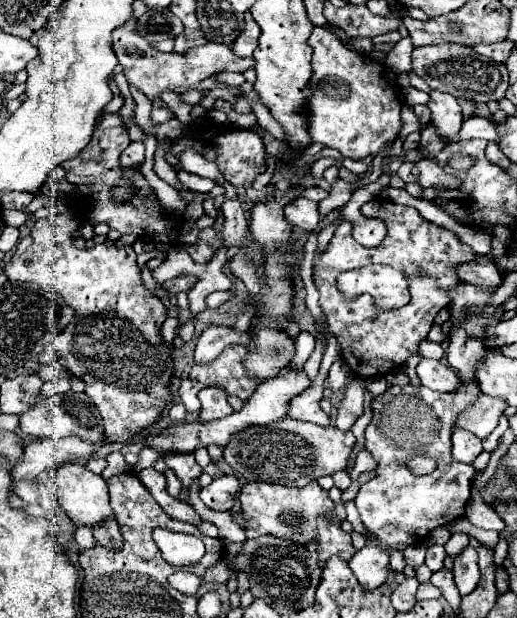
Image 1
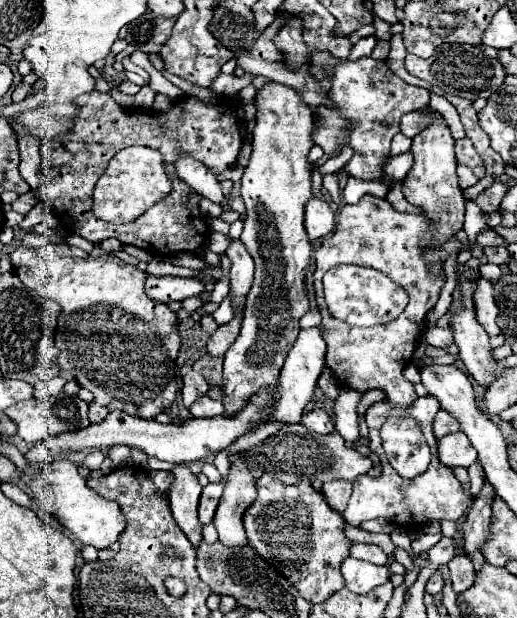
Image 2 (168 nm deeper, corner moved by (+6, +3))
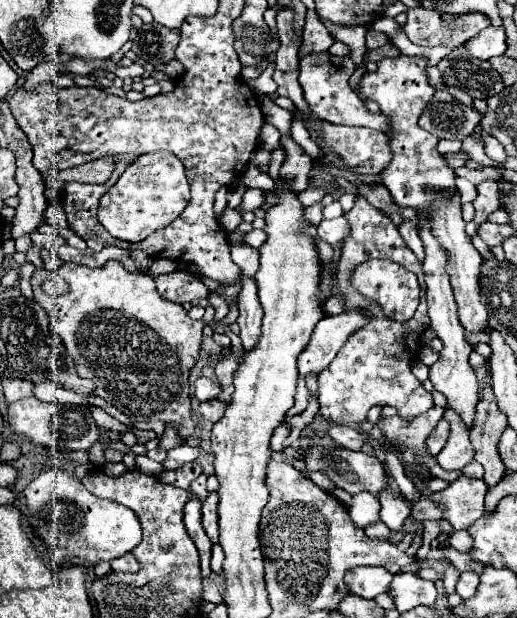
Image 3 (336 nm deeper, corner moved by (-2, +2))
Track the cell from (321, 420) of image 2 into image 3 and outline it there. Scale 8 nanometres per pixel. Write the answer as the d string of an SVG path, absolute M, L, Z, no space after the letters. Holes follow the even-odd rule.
M332 425L328 429L328 435L342 447L346 449L352 449L352 451L358 451L362 447L362 443L366 441L366 437L356 431L354 427L348 427L348 425Z

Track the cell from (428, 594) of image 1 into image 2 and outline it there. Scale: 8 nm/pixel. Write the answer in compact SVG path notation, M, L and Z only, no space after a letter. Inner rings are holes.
M434 572L434 576L426 584L426 592L436 596L438 592L442 592L442 588L444 588L444 576L442 576L442 572Z

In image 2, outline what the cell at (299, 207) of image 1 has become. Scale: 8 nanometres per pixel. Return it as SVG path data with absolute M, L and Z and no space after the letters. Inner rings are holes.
M312 198L306 204L306 232L310 240L320 240L328 236L334 228L336 228L336 220L330 206L324 200Z

